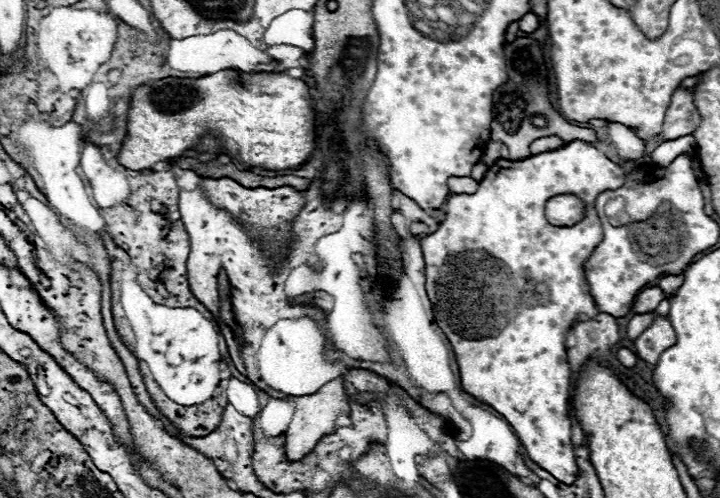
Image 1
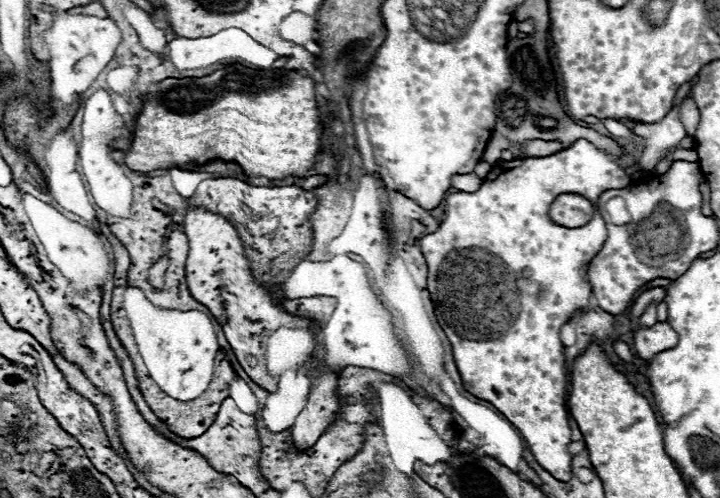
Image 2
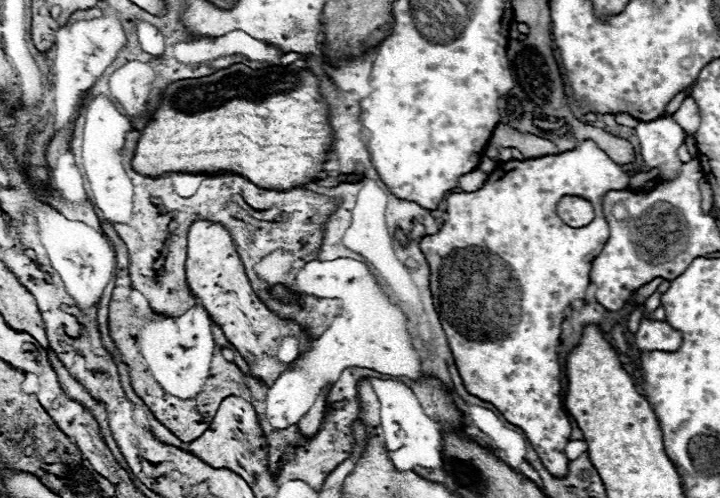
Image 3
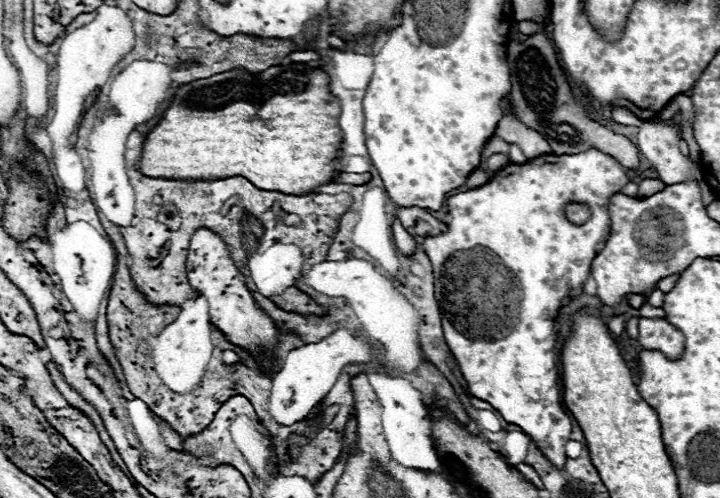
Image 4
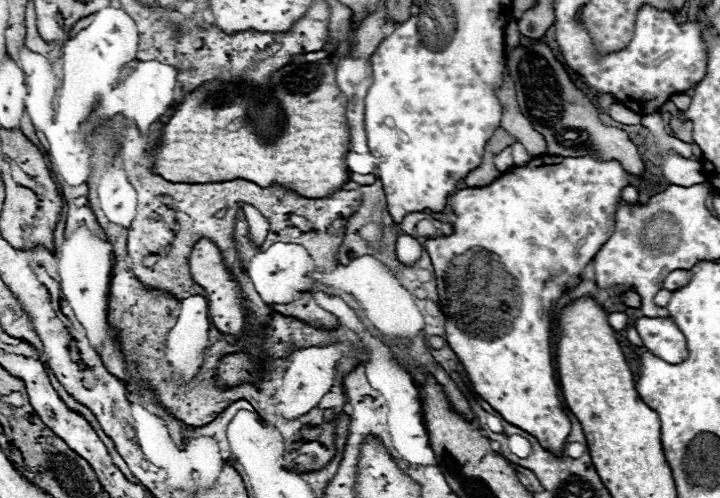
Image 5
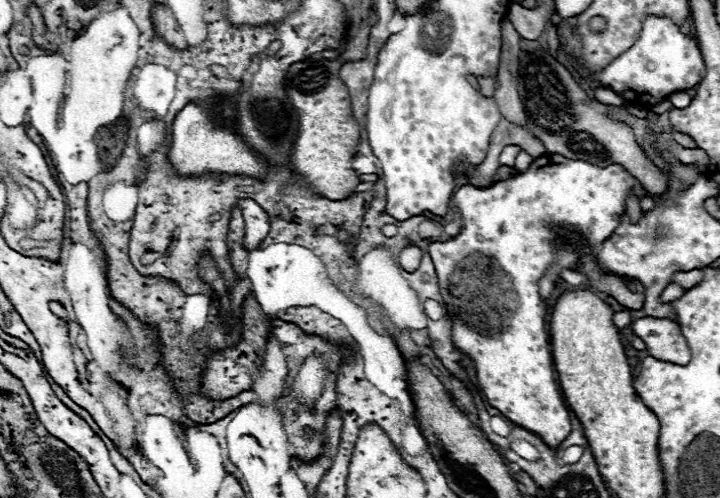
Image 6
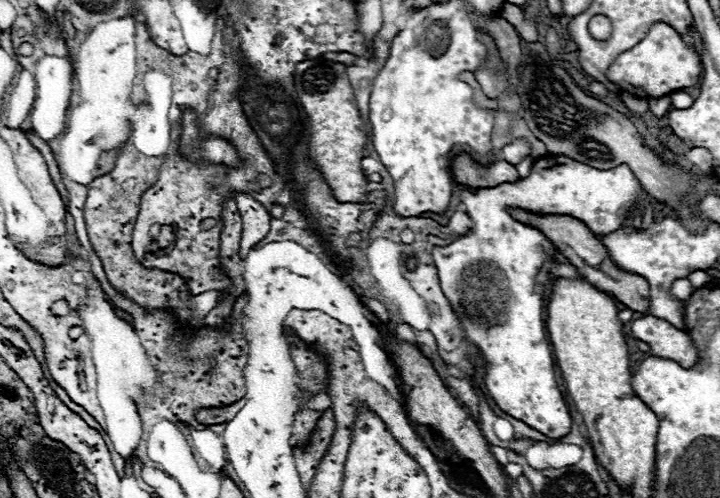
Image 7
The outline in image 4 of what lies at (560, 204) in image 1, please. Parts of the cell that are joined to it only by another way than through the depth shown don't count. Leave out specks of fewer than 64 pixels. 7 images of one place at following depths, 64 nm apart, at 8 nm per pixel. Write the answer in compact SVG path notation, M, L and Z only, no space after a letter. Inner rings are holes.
M568 204L566 206L566 214L570 222L584 222L584 218L588 218L588 208L586 206L576 206L576 204Z

